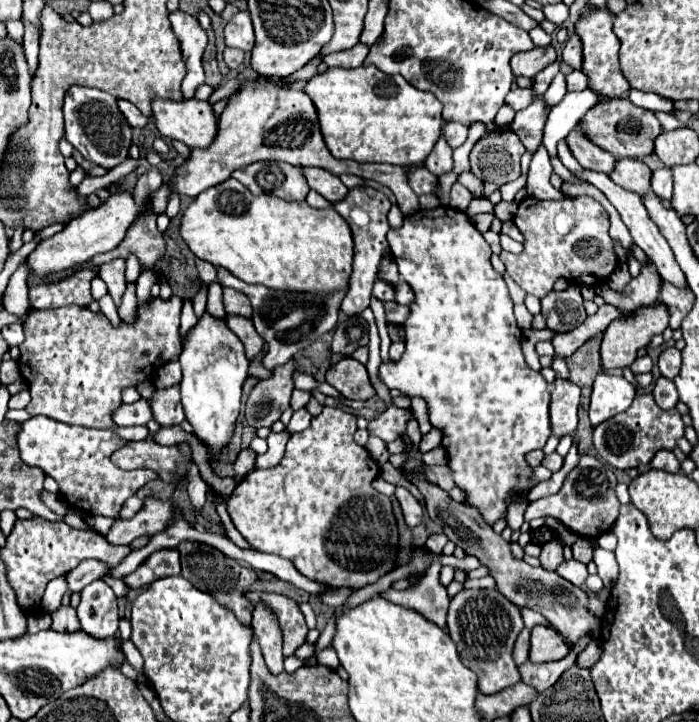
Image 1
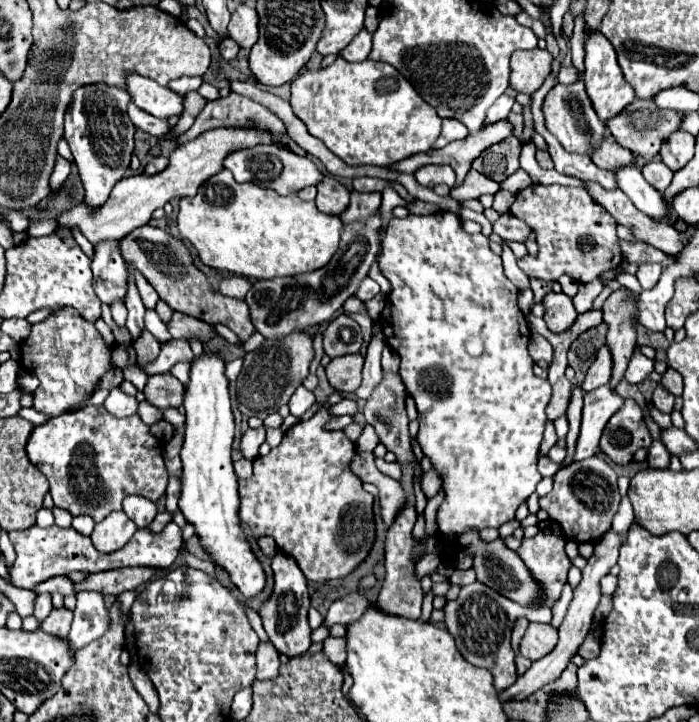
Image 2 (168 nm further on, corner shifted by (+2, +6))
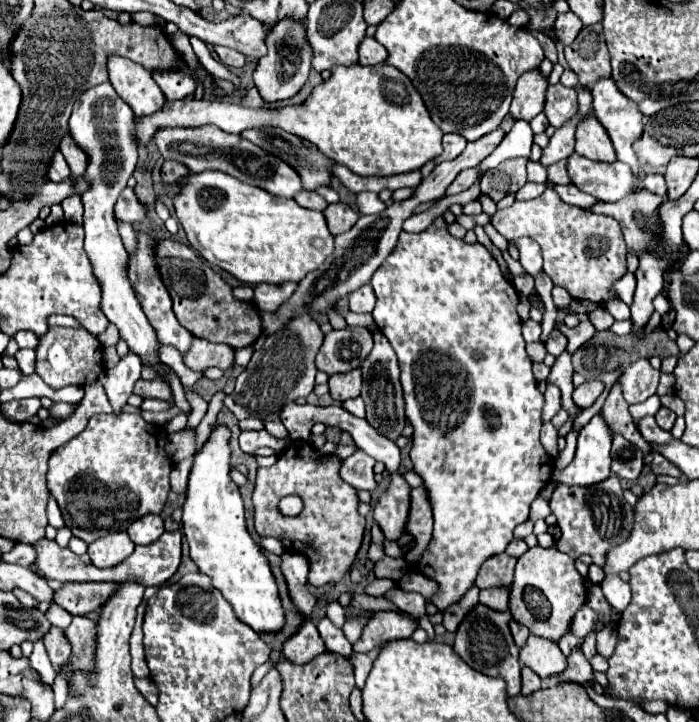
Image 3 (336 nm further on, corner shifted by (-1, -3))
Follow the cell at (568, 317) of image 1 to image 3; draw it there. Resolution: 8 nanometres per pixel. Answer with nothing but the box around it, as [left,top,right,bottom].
[546,330,566,356]

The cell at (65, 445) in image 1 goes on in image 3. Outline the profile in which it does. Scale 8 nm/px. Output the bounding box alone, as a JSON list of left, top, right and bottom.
[48,414,172,544]

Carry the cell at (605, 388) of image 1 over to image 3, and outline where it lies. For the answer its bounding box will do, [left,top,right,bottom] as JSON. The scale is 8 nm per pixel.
[554,414,612,486]

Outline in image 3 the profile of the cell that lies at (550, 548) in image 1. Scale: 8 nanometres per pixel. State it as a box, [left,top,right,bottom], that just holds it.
[510,546,588,642]

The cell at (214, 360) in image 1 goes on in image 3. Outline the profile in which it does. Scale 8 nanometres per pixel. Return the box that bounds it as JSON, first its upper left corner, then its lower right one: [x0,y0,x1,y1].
[182,426,284,634]

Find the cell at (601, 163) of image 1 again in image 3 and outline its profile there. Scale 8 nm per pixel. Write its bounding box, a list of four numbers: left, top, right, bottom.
[544,84,576,128]

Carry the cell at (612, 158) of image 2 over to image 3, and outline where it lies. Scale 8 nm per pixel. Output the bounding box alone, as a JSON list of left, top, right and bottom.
[576,110,616,162]

